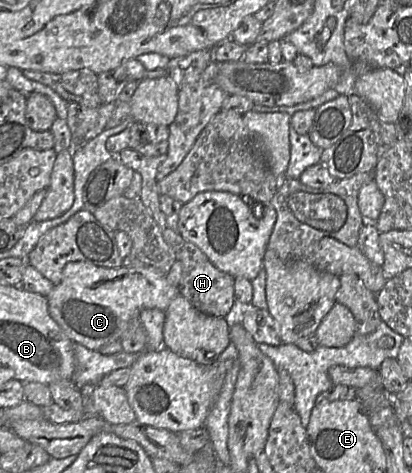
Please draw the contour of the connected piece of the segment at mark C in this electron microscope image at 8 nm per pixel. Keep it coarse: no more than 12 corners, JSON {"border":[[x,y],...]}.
{"border":[[76,261],[47,298],[72,342],[100,351],[178,294],[154,267]]}

